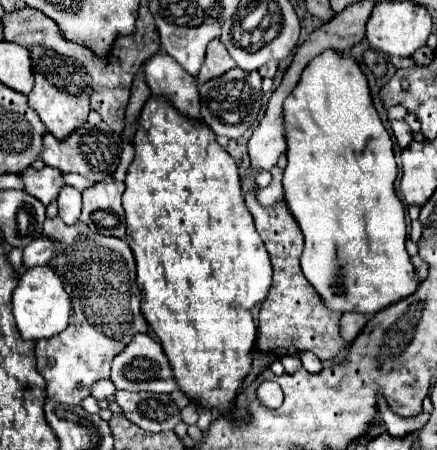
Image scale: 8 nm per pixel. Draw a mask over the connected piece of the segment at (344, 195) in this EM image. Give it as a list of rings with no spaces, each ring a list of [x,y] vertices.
[[[324,51],[322,55],[318,55],[302,73],[302,79],[298,83],[298,87],[292,91],[292,95],[286,99],[284,103],[284,127],[286,127],[286,135],[288,135],[288,167],[284,169],[284,199],[292,211],[292,215],[296,217],[302,233],[304,233],[304,251],[300,257],[300,267],[304,277],[310,281],[310,285],[316,289],[316,293],[320,295],[320,299],[324,301],[324,305],[328,305],[328,309],[332,311],[358,311],[364,315],[374,315],[380,309],[386,309],[388,305],[394,305],[396,301],[412,295],[418,285],[420,279],[416,277],[416,269],[410,261],[410,255],[404,247],[406,243],[406,221],[404,221],[404,205],[398,199],[396,191],[394,191],[394,181],[398,177],[398,167],[396,167],[396,159],[392,153],[392,139],[386,131],[386,127],[382,125],[372,97],[370,97],[370,89],[368,89],[368,81],[364,77],[364,73],[360,71],[358,63],[354,59],[348,59],[340,53],[334,51]]]

